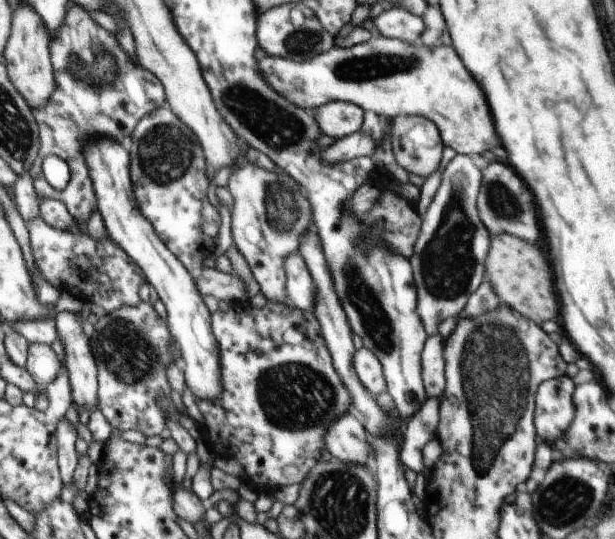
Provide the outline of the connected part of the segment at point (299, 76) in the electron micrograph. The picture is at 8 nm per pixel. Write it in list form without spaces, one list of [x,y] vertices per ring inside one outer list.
[[[375,37],[349,48],[332,46],[321,55],[304,62],[266,56],[257,67],[260,74],[279,95],[284,96],[292,104],[306,111],[314,111],[319,106],[339,100],[357,104],[366,112],[373,112],[386,117],[389,121],[400,116],[423,116],[432,120],[439,128],[443,145],[451,147],[456,154],[480,155],[483,151],[499,147],[499,137],[495,135],[495,127],[483,97],[483,91],[473,81],[473,77],[465,71],[463,63],[451,49],[451,45],[418,48],[398,39]]]

